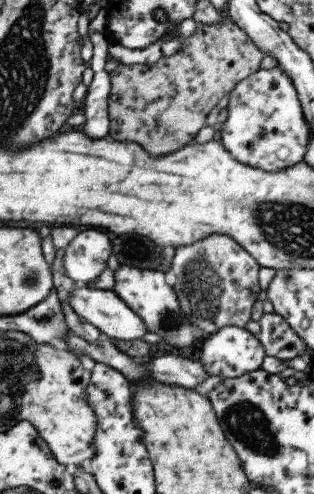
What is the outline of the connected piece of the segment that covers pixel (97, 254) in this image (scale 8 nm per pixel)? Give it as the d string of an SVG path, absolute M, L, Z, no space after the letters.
M86 229L64 248L64 267L76 282L86 285L104 276L106 261L112 254L110 237L96 229Z

